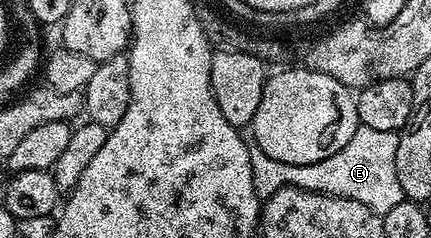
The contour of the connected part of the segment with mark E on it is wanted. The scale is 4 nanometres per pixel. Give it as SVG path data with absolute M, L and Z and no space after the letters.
M361 124L355 130L351 142L347 142L347 146L343 146L343 150L339 150L339 154L331 154L331 158L323 158L323 162L315 162L314 164L304 166L279 162L275 158L263 154L263 150L253 146L249 150L253 185L258 197L261 198L268 198L268 196L275 194L280 188L303 185L307 192L326 192L328 196L351 198L352 200L363 202L363 206L367 206L373 212L384 214L387 210L391 210L391 206L399 206L399 202L405 199L403 190L399 186L399 174L395 174L396 149L397 133L388 132L387 130L371 130L371 126L366 124Z

